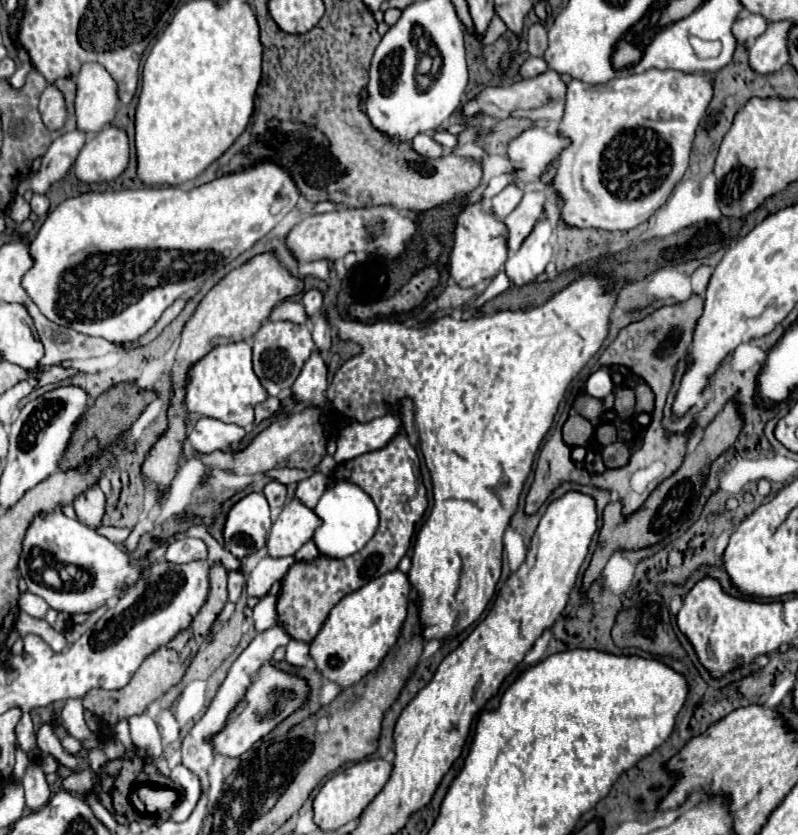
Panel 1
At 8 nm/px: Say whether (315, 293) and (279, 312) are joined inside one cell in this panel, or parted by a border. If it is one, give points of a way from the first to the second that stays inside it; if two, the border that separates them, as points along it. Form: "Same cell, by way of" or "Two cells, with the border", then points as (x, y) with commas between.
Two cells, with the border (300, 299), (302, 303), (305, 305), (306, 313), (313, 318)

